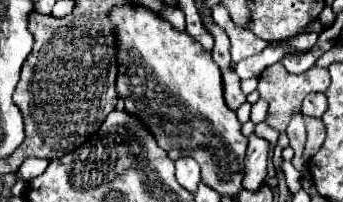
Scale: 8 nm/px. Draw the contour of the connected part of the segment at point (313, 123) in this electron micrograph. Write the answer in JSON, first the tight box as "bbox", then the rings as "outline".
{"bbox":[303,116,325,160],"outline":[[[305,116],[305,124],[307,124],[307,144],[303,150],[303,158],[309,160],[321,148],[323,140],[325,140],[325,128],[323,128],[323,122],[319,118]]]}

